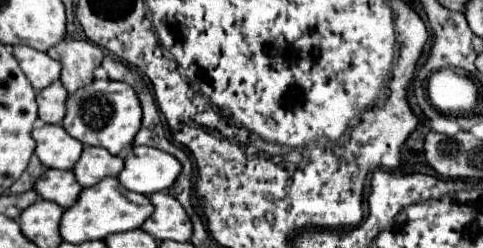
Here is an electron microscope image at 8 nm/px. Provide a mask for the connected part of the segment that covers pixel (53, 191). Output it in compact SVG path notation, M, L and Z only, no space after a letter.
M48 169L34 185L36 193L46 199L62 205L64 209L72 207L82 191L78 187L78 181L74 179L72 171L60 171L60 169Z

